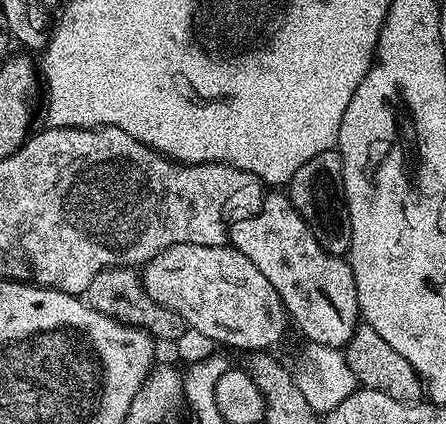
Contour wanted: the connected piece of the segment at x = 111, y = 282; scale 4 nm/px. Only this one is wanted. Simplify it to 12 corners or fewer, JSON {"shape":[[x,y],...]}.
{"shape":[[140,271],[97,272],[85,301],[160,343],[189,330],[173,308],[157,304]]}

